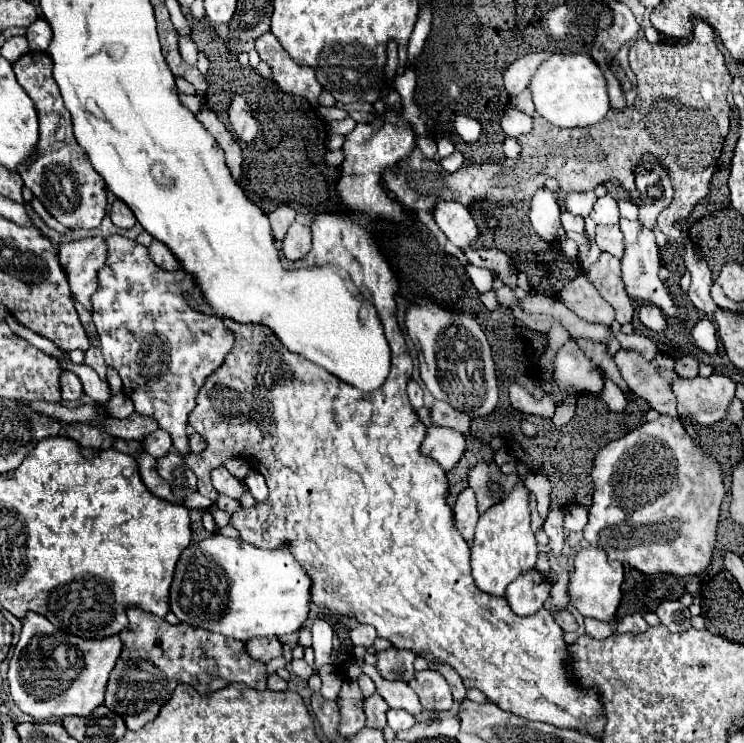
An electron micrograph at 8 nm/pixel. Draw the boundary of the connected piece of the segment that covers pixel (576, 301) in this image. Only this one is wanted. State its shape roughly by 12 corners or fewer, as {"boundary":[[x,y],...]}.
{"boundary":[[586,274],[564,284],[560,300],[588,322],[614,322],[614,308]]}

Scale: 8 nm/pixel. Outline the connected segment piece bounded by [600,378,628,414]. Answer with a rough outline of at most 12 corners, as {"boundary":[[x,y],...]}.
{"boundary":[[606,378],[600,400],[610,410],[622,414],[627,399],[610,378]]}

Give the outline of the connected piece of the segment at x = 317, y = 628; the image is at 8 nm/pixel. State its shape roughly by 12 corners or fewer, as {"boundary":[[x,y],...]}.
{"boundary":[[313,621],[311,634],[316,666],[331,664],[332,627]]}

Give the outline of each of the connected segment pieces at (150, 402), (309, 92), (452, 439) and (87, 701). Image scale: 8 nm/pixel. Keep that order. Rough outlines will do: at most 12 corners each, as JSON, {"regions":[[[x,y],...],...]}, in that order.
{"regions":[[[108,236],[90,296],[106,364],[180,454],[234,344],[146,246]],[[272,32],[256,40],[278,86],[292,86],[318,106],[322,86],[312,68],[298,66]],[[430,426],[420,452],[452,470],[466,440],[450,428]],[[28,612],[10,696],[40,722],[104,702],[118,636],[84,640]]]}

